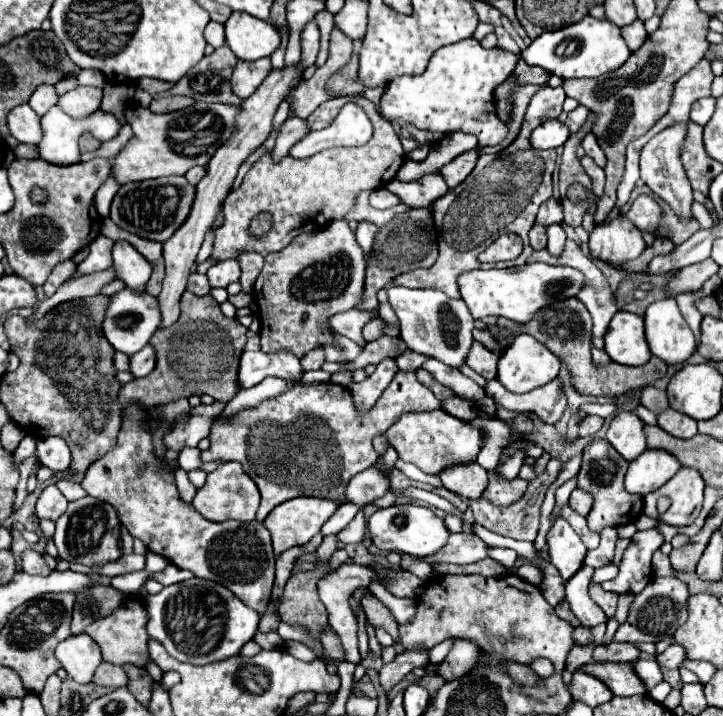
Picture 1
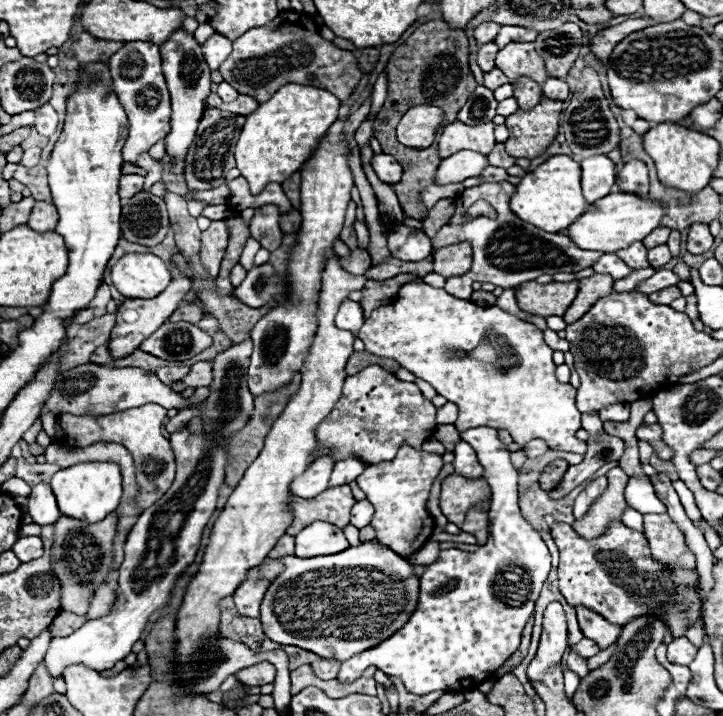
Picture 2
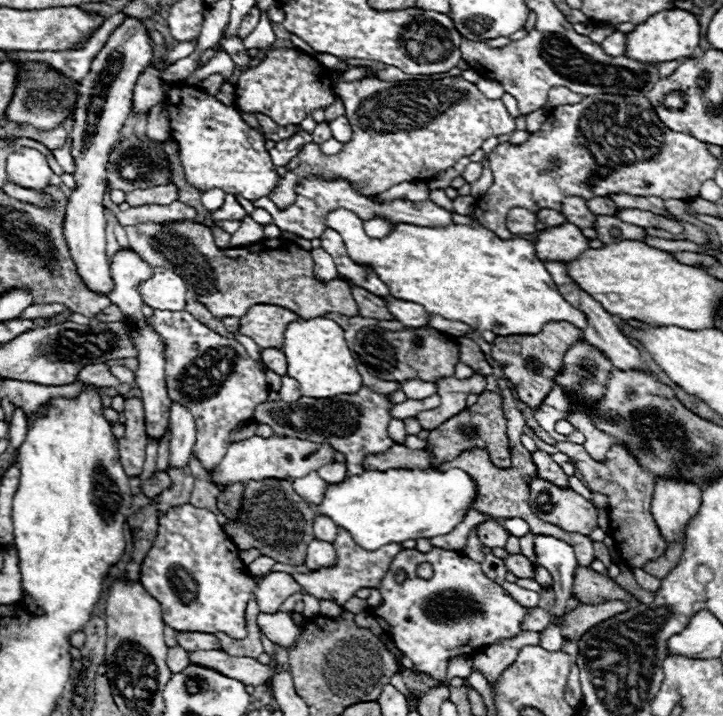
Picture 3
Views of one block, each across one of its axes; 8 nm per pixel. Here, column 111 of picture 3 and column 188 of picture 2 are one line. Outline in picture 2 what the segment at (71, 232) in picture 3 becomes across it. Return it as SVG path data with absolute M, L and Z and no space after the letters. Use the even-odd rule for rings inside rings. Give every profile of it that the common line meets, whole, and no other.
M178 30L176 34L172 34L172 38L160 46L160 54L162 54L164 76L166 76L170 98L172 98L170 132L164 138L164 144L166 144L166 152L172 158L170 170L174 174L184 174L186 154L188 154L188 148L190 148L194 136L196 136L198 122L200 122L204 108L206 108L206 98L210 94L210 84L212 84L210 82L210 68L204 62L204 56L200 52L200 44L196 44L194 36L186 34L184 30ZM170 262L170 274L172 274L172 280L170 280L170 286L160 292L158 296L154 298L146 298L146 300L124 300L120 306L118 306L118 314L116 314L116 326L112 330L112 338L108 342L110 346L110 352L112 356L118 360L118 358L124 358L128 354L132 354L152 332L156 332L156 328L160 328L160 324L164 324L168 320L168 316L172 316L172 312L180 306L180 302L184 300L184 296L188 294L188 288L192 286L192 280L174 264Z

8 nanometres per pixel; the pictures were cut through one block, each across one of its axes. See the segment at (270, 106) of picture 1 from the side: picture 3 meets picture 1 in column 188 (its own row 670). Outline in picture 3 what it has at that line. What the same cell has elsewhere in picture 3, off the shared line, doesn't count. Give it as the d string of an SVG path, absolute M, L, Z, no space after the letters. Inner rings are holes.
M190 652L190 662L200 664L206 668L212 668L220 672L222 676L230 676L234 680L240 680L246 686L260 686L268 682L274 676L272 666L264 666L258 660L250 658L232 658L224 652Z

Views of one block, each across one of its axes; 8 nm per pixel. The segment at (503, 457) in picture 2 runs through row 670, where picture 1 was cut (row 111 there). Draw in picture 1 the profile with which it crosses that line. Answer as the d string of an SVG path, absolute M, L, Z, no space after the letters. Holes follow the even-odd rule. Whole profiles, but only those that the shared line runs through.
M474 38L460 40L436 50L424 74L394 78L380 100L382 116L440 134L462 130L466 134L474 134L480 148L496 146L508 134L508 126L496 116L494 90L512 70L514 54L500 48L486 50ZM348 102L342 106L340 114L334 118L330 126L306 134L290 148L288 154L294 158L308 158L332 146L362 146L364 142L370 140L370 136L372 136L372 126L366 112L360 106Z

